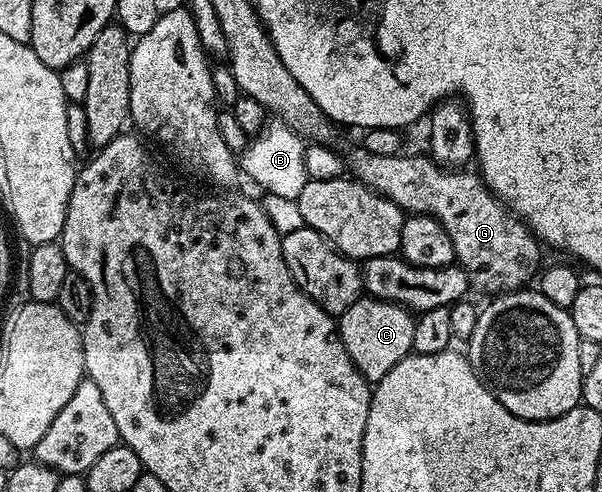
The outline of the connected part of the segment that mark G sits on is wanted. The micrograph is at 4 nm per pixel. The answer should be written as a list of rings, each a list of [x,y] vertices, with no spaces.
[[[355,145],[350,152],[345,152],[345,166],[349,174],[366,187],[383,195],[388,201],[401,207],[403,212],[416,215],[433,215],[440,225],[444,225],[444,233],[452,237],[452,249],[457,266],[468,277],[471,288],[476,292],[490,291],[489,293],[505,293],[516,291],[527,286],[526,283],[535,278],[538,267],[538,250],[540,244],[525,223],[501,203],[482,182],[482,176],[470,169],[447,169],[438,166],[429,154],[381,155],[372,153],[368,148]]]

